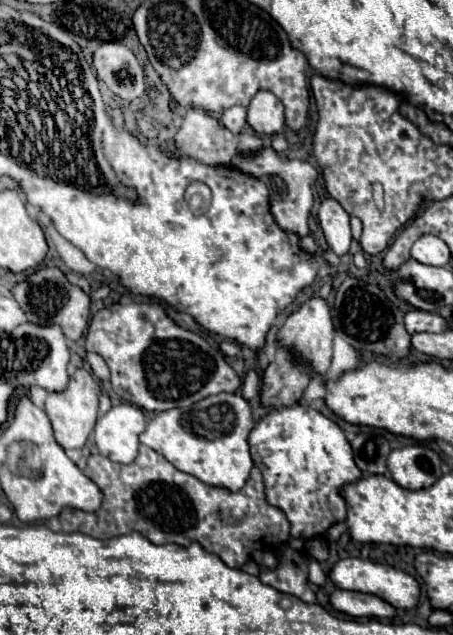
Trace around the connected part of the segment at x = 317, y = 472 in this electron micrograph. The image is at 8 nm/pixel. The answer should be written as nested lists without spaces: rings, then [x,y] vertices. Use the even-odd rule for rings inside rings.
[[[296,403],[294,407],[272,409],[252,429],[252,433],[248,435],[248,445],[254,465],[264,475],[268,503],[280,507],[286,513],[292,525],[292,539],[312,539],[324,533],[330,525],[346,519],[346,501],[340,495],[340,487],[358,481],[362,477],[362,471],[354,463],[352,447],[346,441],[344,431],[334,421],[310,409],[308,405],[300,405],[300,403]]]

